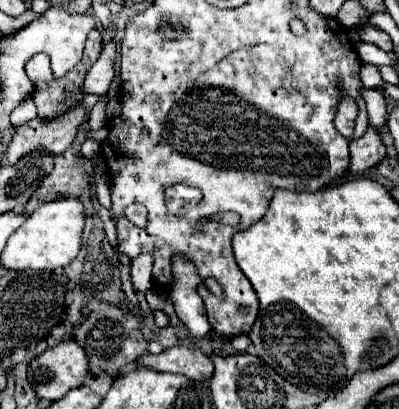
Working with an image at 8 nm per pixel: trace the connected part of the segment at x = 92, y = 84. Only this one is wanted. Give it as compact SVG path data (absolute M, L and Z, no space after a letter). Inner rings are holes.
M107 35L101 57L91 67L91 71L87 73L87 77L83 81L83 87L81 87L83 95L99 95L101 97L109 91L109 83L113 79L113 69L111 69L113 63L115 63L115 43Z

